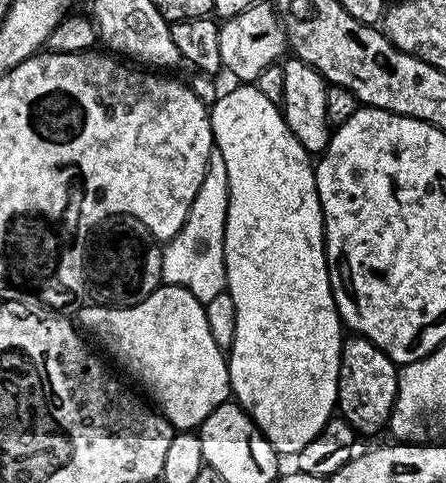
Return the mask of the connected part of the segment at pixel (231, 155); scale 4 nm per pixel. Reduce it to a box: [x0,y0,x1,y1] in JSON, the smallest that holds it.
[210,83,345,455]

